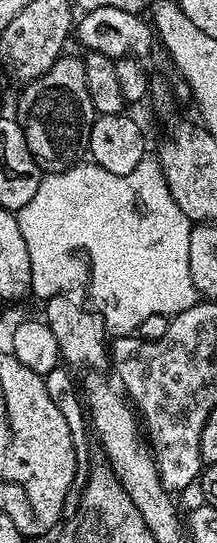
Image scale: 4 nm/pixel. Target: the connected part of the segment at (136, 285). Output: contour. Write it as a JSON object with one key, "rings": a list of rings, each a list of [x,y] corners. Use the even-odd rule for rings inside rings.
{"rings":[[[152,155],[144,156],[142,163],[138,163],[138,167],[134,167],[134,171],[130,171],[130,175],[110,175],[110,171],[98,167],[95,163],[84,164],[77,163],[71,169],[64,169],[60,173],[48,173],[41,176],[38,183],[38,191],[34,191],[34,199],[30,199],[30,203],[26,203],[26,207],[18,210],[22,235],[26,239],[26,251],[30,251],[32,293],[35,296],[40,296],[41,299],[63,294],[65,292],[64,273],[74,272],[76,269],[76,257],[80,257],[84,253],[85,259],[88,260],[88,293],[92,296],[90,305],[95,312],[100,314],[101,319],[104,320],[105,330],[112,337],[125,338],[135,334],[140,328],[142,319],[146,319],[150,315],[158,315],[159,313],[175,315],[187,309],[195,310],[197,308],[198,294],[194,283],[190,279],[190,231],[192,230],[193,222],[185,217],[183,211],[178,207],[178,203],[174,203],[159,160]]]}

